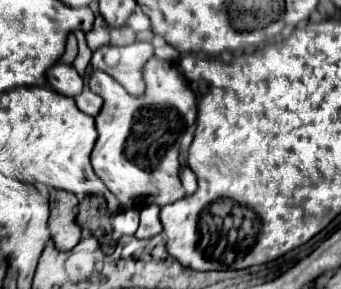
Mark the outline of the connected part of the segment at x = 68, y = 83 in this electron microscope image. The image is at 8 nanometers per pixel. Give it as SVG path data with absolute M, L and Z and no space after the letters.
M56 63L46 71L46 79L50 87L62 95L76 97L84 89L84 79L78 75L78 71L72 65Z

